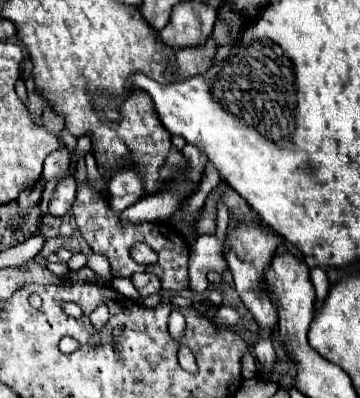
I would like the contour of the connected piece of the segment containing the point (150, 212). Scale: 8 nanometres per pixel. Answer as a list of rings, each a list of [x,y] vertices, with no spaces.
[[[186,144],[182,148],[182,154],[184,154],[184,158],[188,162],[186,174],[182,174],[178,178],[178,182],[168,186],[166,192],[140,198],[136,204],[132,204],[126,210],[122,210],[120,212],[122,214],[122,222],[166,220],[166,218],[170,218],[170,214],[176,212],[180,202],[198,188],[208,158],[206,158],[206,154],[202,154],[202,150],[198,150],[196,146],[190,146],[190,144]]]

